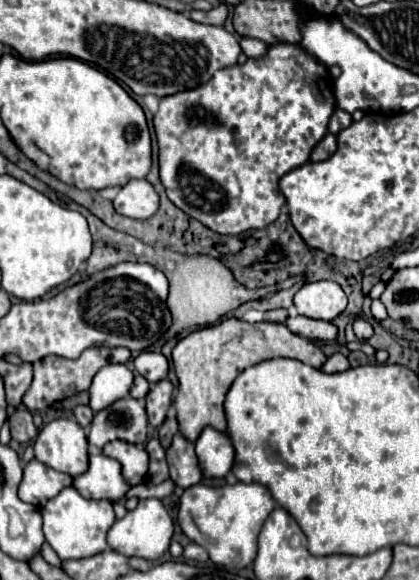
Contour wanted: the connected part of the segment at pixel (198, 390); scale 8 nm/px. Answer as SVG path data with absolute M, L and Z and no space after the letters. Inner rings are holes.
M231 317L223 319L217 325L197 329L189 333L185 339L181 339L173 349L173 367L179 379L179 389L173 405L177 411L179 431L183 433L183 437L195 441L205 427L213 427L223 433L227 429L223 401L231 383L243 369L277 357L297 359L315 369L321 369L321 365L327 361L321 349L317 349L311 341L291 333L287 325L281 323L263 321L251 325Z

